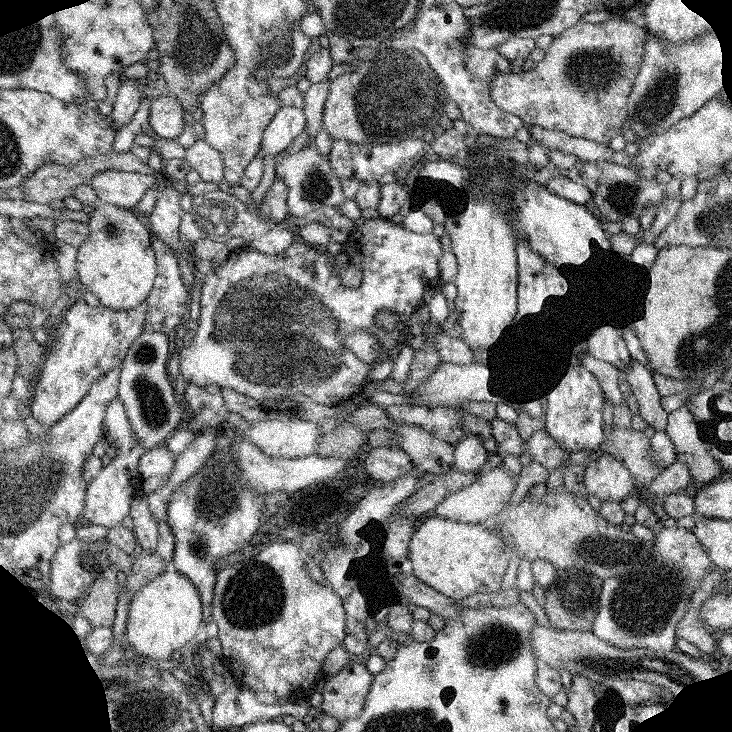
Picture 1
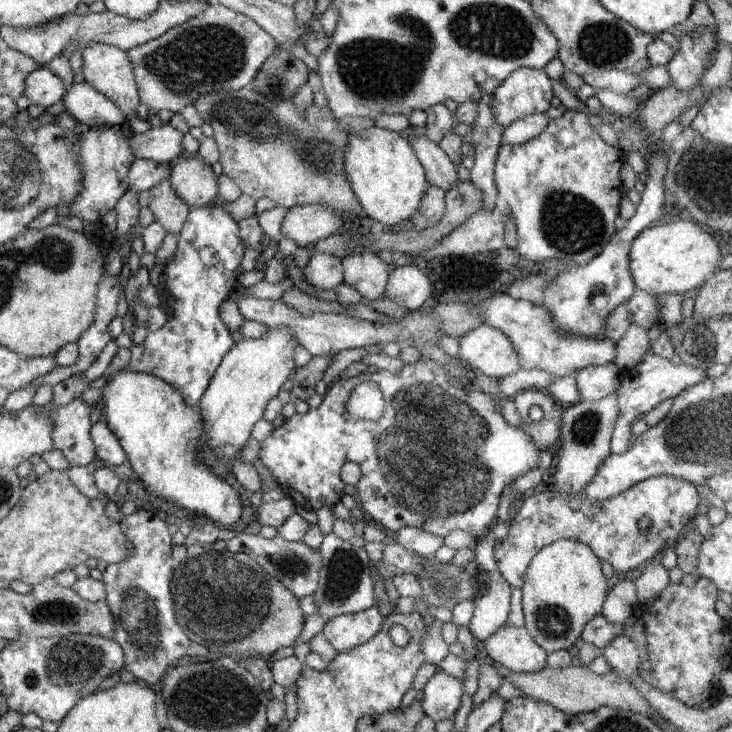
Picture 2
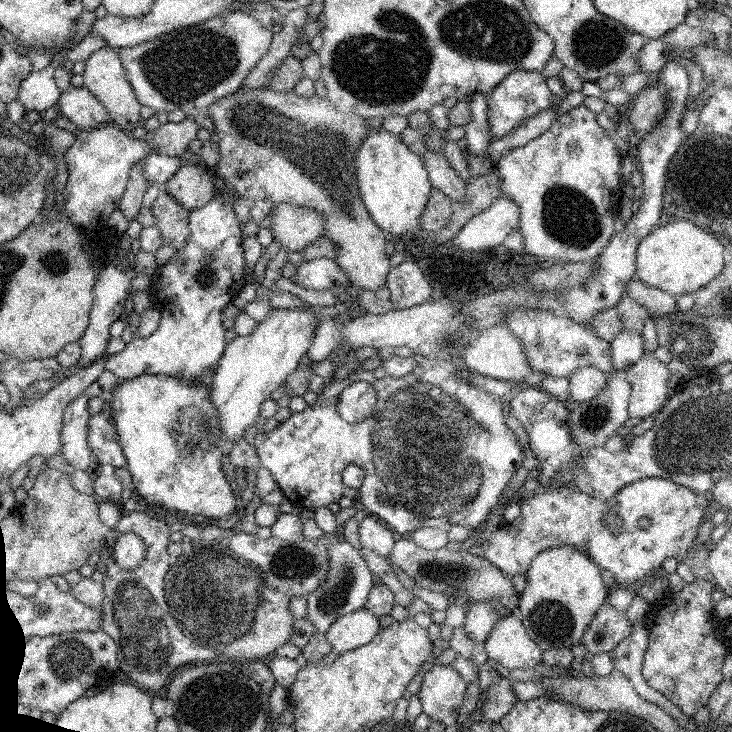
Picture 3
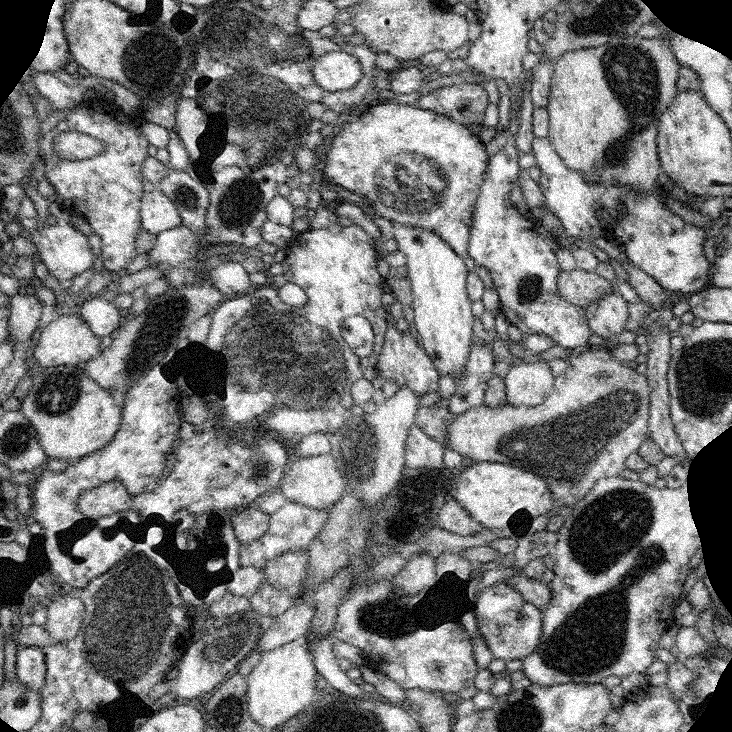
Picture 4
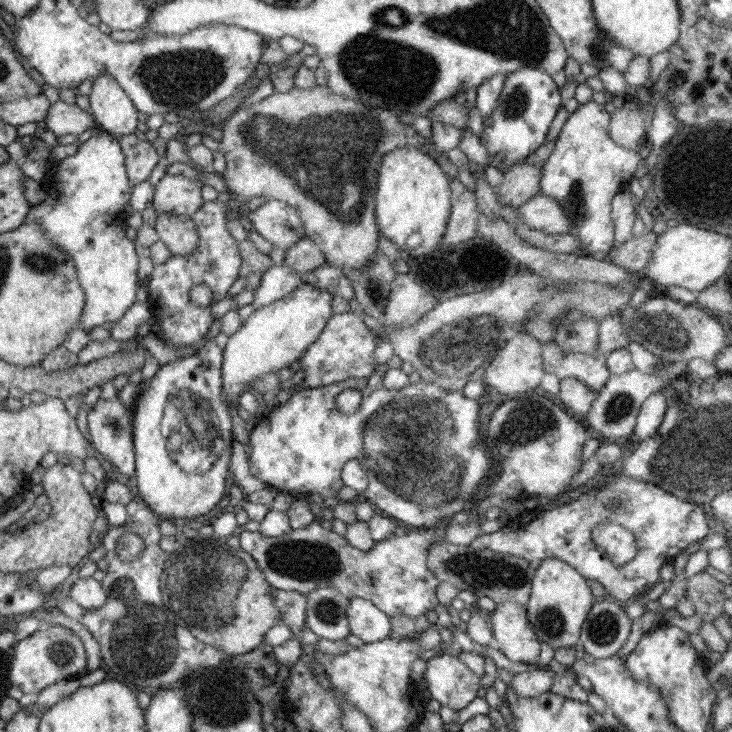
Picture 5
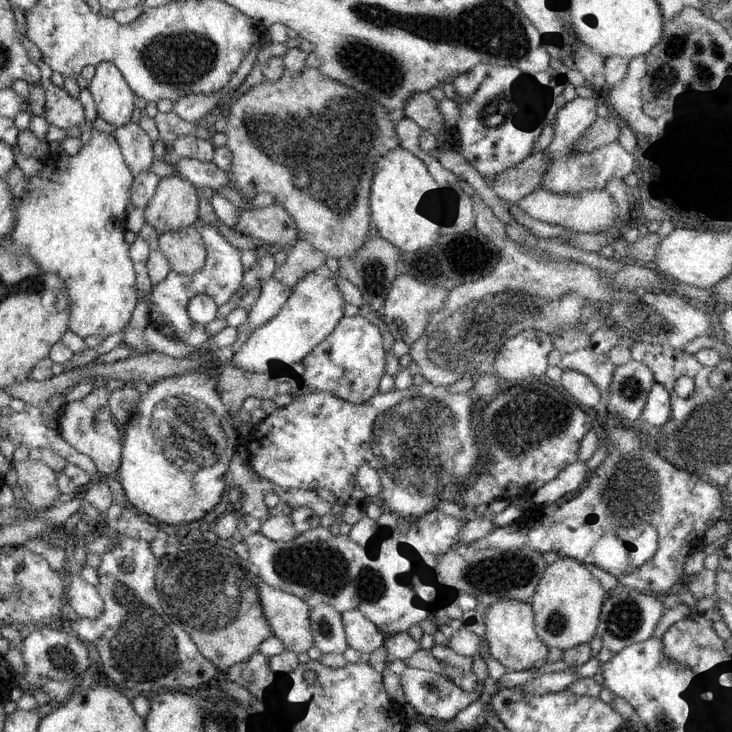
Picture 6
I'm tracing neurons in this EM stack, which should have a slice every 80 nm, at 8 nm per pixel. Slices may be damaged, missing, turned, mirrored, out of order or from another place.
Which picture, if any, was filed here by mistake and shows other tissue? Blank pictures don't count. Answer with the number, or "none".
none

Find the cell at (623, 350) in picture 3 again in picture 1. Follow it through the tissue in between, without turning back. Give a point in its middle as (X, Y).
(145, 527)

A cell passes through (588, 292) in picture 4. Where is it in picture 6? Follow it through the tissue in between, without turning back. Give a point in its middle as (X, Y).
(186, 251)

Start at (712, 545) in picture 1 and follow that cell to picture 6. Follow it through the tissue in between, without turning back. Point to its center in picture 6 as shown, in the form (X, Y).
(115, 100)

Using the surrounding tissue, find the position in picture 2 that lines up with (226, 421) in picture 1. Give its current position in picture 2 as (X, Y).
(523, 389)

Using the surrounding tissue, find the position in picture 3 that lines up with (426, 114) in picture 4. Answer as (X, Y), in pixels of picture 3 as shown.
(129, 459)

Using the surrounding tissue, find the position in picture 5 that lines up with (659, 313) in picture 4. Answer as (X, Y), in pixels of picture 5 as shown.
(154, 150)

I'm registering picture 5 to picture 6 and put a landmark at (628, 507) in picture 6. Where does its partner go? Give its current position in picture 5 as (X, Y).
(613, 520)

